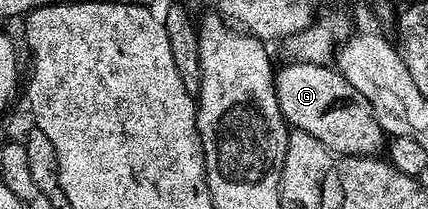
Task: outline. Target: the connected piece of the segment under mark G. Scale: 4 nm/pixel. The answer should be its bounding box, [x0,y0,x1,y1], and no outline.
[274,60,384,158]

